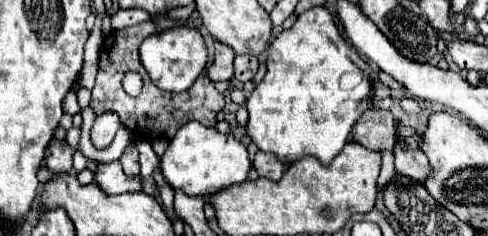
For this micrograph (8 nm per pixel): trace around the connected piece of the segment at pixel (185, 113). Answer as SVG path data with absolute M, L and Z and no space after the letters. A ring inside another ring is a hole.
M146 21L146 23L134 25L134 27L116 29L104 39L104 45L102 45L102 51L100 51L100 71L98 71L98 77L96 77L96 85L92 89L90 107L94 109L96 115L100 115L104 111L116 111L120 115L120 121L124 123L124 127L138 141L154 141L154 139L168 139L170 141L176 135L176 131L192 119L200 121L206 127L214 127L216 115L224 107L224 95L216 91L214 83L208 81L208 77L204 73L196 79L192 89L188 89L184 93L168 93L168 91L162 91L156 85L152 85L146 69L140 63L138 47L146 37L150 37L154 33L156 33L154 23ZM128 71L138 71L142 75L144 87L142 87L142 93L138 97L130 97L122 89L122 77Z

